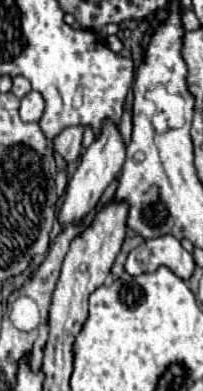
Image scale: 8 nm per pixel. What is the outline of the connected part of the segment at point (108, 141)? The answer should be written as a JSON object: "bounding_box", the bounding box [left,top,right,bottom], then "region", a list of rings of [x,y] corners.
{"bounding_box":[58,122,126,228],"region":[[[104,122],[100,138],[96,138],[94,144],[82,154],[82,162],[68,182],[64,202],[62,202],[62,208],[58,212],[58,222],[60,222],[62,228],[78,224],[86,214],[90,214],[98,206],[100,196],[110,186],[110,182],[116,178],[116,174],[122,170],[124,154],[126,154],[126,146],[122,142],[122,136],[120,136],[118,128],[112,122]]]}

